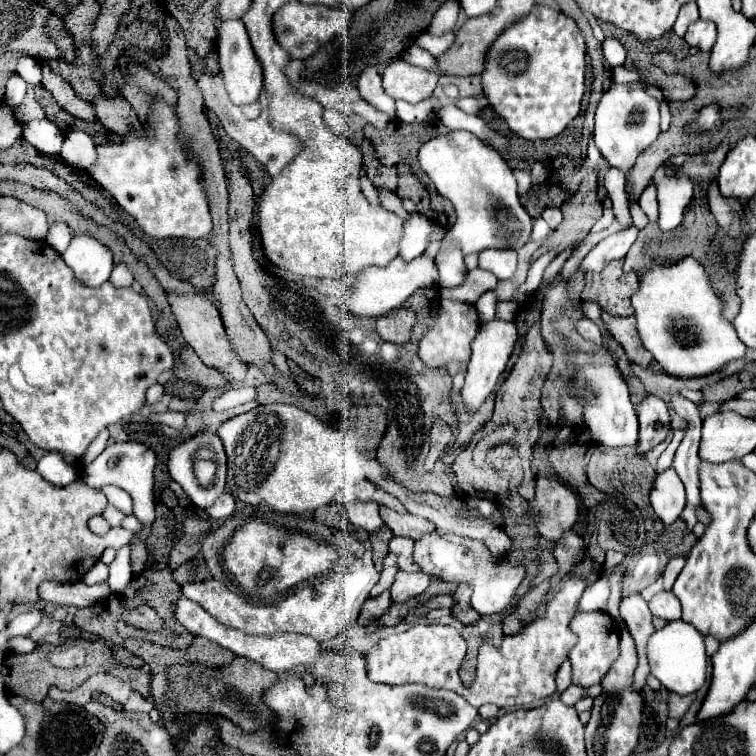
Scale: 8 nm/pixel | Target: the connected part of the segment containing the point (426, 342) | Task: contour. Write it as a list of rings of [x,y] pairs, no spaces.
[[[440,300],[440,310],[436,314],[434,326],[420,340],[418,356],[428,366],[442,366],[442,364],[448,364],[448,362],[468,362],[470,342],[476,336],[476,330],[478,330],[478,314],[472,306],[452,302],[452,300]]]

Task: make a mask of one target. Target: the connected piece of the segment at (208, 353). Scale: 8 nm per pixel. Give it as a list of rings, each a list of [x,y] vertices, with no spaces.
[[[168,294],[168,302],[170,302],[172,312],[174,312],[176,320],[178,320],[178,326],[180,326],[180,332],[182,332],[184,340],[194,348],[194,352],[202,358],[202,362],[208,364],[208,366],[212,366],[212,368],[218,368],[218,370],[230,374],[234,380],[244,380],[246,370],[250,368],[250,364],[244,362],[244,360],[232,350],[232,346],[230,346],[230,342],[228,342],[228,336],[226,336],[226,332],[224,332],[224,326],[222,326],[222,322],[220,322],[218,310],[216,310],[210,302],[202,300],[202,298],[196,296],[196,294],[184,294],[184,296]]]

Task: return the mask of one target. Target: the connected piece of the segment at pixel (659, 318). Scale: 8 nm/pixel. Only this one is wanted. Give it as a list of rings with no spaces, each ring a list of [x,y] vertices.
[[[684,258],[672,266],[652,260],[650,270],[640,280],[638,292],[632,296],[632,306],[644,348],[652,352],[654,360],[668,374],[676,374],[678,378],[706,376],[730,360],[742,358],[746,352],[732,324],[722,318],[722,300],[694,258]]]

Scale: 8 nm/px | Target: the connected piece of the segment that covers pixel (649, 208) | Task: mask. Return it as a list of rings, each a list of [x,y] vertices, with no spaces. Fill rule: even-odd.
[[[650,182],[650,186],[642,192],[640,196],[640,208],[644,210],[644,214],[648,216],[650,222],[656,222],[658,220],[658,206],[656,206],[656,188],[654,184]]]

